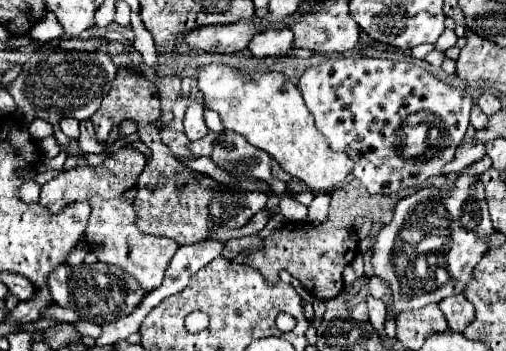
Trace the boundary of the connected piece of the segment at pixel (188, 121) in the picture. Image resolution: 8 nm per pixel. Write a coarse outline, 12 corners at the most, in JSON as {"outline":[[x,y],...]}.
{"outline":[[189,106],[183,132],[189,142],[207,136],[209,128],[203,122],[203,106]]}

